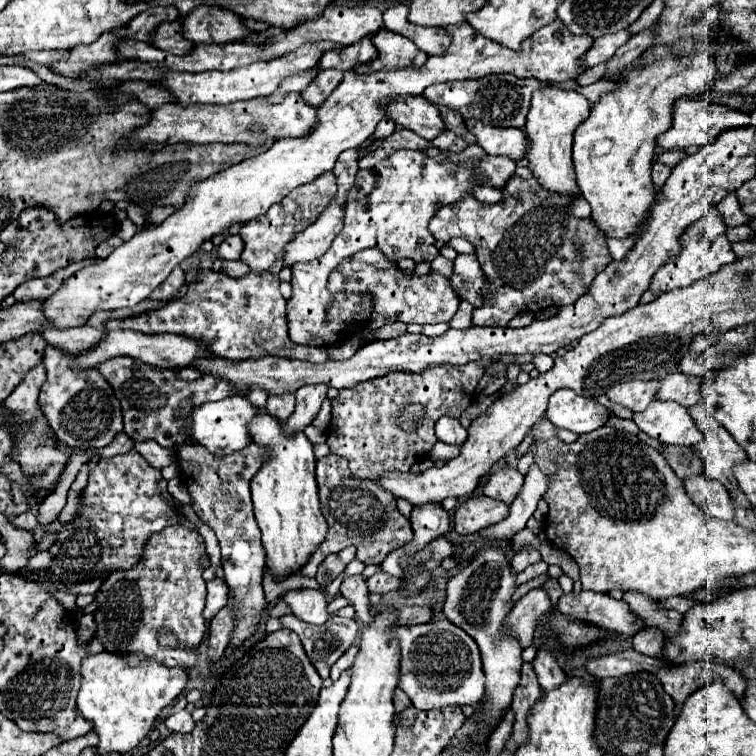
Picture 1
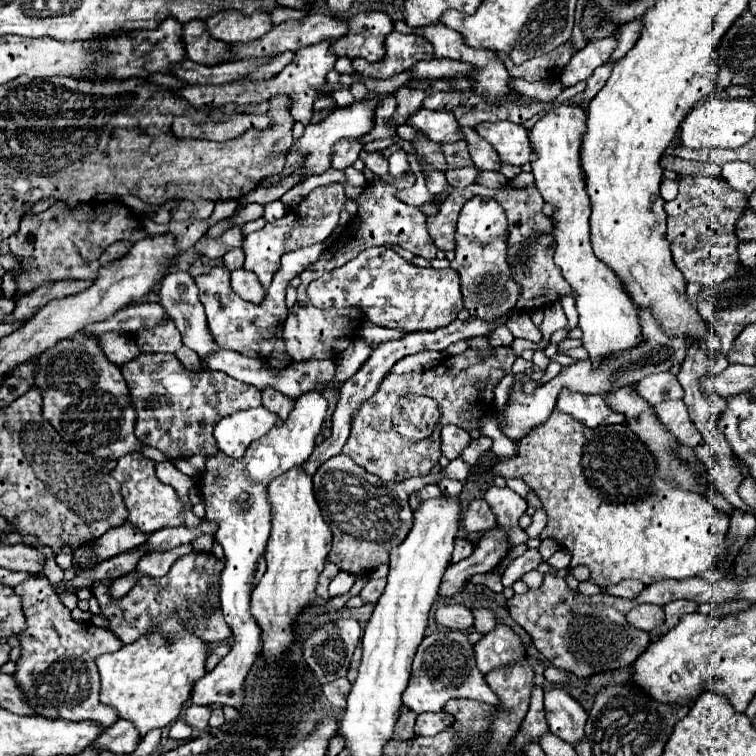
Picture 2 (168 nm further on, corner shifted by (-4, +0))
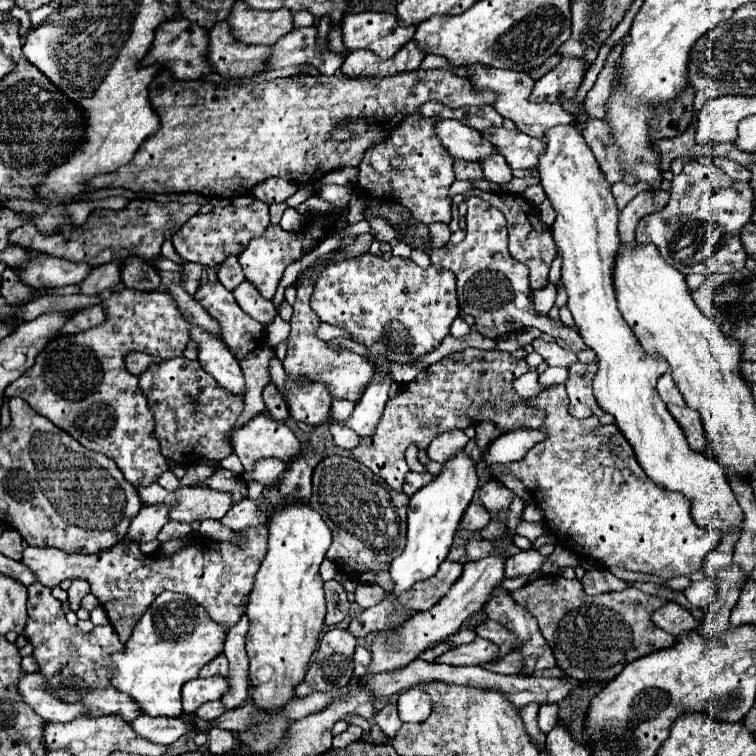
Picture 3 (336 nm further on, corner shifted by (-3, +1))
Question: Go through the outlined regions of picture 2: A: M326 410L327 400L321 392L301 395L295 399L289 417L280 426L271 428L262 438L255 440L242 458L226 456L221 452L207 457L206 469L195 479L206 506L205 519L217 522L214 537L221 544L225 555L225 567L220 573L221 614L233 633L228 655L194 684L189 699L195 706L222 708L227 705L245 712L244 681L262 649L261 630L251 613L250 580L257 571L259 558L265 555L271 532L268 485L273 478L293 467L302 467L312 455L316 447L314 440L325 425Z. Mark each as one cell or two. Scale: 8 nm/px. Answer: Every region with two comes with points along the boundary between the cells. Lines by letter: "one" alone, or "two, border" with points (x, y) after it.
A: one

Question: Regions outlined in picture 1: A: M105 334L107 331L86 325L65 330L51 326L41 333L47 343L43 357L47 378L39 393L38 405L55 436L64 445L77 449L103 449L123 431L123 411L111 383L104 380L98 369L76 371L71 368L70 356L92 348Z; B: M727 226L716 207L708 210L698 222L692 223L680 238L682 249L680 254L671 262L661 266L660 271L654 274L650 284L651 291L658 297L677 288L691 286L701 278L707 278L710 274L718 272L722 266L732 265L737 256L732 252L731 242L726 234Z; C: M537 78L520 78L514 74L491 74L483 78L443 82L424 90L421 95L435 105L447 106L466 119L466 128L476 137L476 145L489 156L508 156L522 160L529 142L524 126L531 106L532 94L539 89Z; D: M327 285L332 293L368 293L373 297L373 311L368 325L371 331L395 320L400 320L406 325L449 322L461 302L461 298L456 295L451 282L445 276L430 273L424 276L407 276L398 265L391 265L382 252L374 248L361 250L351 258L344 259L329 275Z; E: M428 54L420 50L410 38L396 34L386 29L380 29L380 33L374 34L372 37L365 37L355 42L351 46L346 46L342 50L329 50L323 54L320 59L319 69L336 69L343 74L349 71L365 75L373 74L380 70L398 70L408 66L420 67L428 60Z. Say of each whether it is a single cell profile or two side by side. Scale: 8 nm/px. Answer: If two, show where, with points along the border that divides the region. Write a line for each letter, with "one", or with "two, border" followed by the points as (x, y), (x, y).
A: two, border (47, 345), (53, 345), (69, 356)
B: one
C: two, border (466, 119), (474, 117), (488, 125), (511, 126), (522, 129)
D: one
E: two, border (371, 37), (371, 43), (377, 49), (376, 57), (371, 61), (360, 64), (354, 70)

